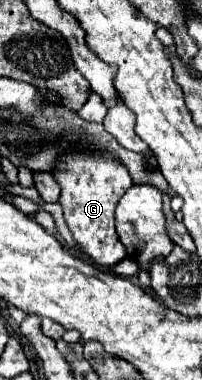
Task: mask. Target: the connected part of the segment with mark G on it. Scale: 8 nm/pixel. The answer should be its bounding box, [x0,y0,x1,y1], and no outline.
[54,149,132,267]

